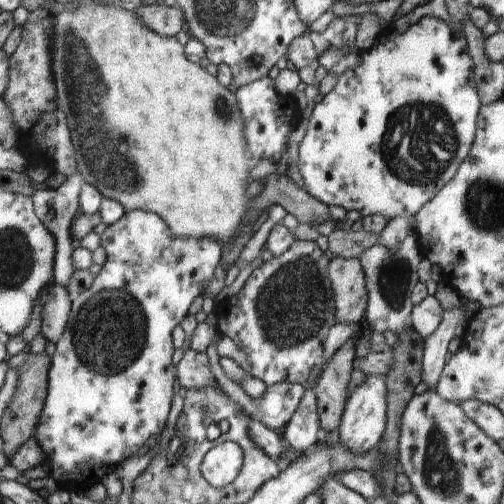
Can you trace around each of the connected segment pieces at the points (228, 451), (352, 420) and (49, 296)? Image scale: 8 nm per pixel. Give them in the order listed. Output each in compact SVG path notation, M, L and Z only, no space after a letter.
M224 441L203 456L200 470L211 487L222 488L233 482L243 465L243 450L239 444Z
M368 375L360 386L348 396L340 419L337 434L339 443L354 455L365 455L370 449L379 446L386 424L387 386L379 375Z
M54 283L47 289L43 298L41 333L50 342L58 342L65 334L72 310L72 297L68 289Z

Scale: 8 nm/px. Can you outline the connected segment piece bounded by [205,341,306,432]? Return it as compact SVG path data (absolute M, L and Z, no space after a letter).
M213 343L207 348L206 352L212 374L215 376L215 382L220 386L220 390L228 395L233 401L236 401L241 405L243 412L250 418L260 421L268 429L282 431L284 426L288 424L290 418L294 414L294 411L299 407L298 403L304 396L306 388L303 388L301 384L289 383L289 382L277 382L274 383L267 391L256 401L252 400L251 396L246 394L246 391L233 380L226 377L223 373L222 367L220 366L218 352L216 351L216 345Z

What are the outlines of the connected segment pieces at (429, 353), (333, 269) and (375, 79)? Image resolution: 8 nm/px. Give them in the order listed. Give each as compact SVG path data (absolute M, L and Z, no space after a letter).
M458 307L443 312L439 327L425 338L421 362L421 380L426 382L428 390L434 389L442 374L448 344L454 337L455 328L465 320L465 308Z
M332 258L327 273L333 292L335 322L364 325L368 291L360 261L357 258Z
M422 17L418 22L416 22L416 24L411 25L403 34L397 34L390 30L387 30L386 32L378 34L378 36L376 37L376 42L372 45L372 48L370 48L370 50L360 51L358 50L358 48L356 48L356 46L354 49L345 49L344 51L339 51L338 49L328 49L317 58L319 64L324 66L324 68L326 68L328 72L335 72L337 74L338 80L335 87L332 88L332 90L328 94L323 96L321 102L316 103L314 109L312 110L305 137L302 138L301 142L299 142L299 157L297 161L297 167L299 168L300 174L302 175L305 184L305 190L310 193L316 200L319 200L320 202L323 202L328 206L342 207L344 208L344 210L347 211L356 210L356 212L360 212L361 218L370 215L382 215L385 216L388 220L396 217L413 218L415 214L422 208L423 204L426 204L429 200L432 200L438 190L440 190L446 183L450 182L453 179L453 176L456 174L458 167L460 166L460 164L462 164L462 161L467 158L475 137L477 118L482 104L480 102L480 97L477 95L475 74L473 71L473 62L471 56L468 54L466 39L462 36L456 36L448 23L443 19L435 17Z

